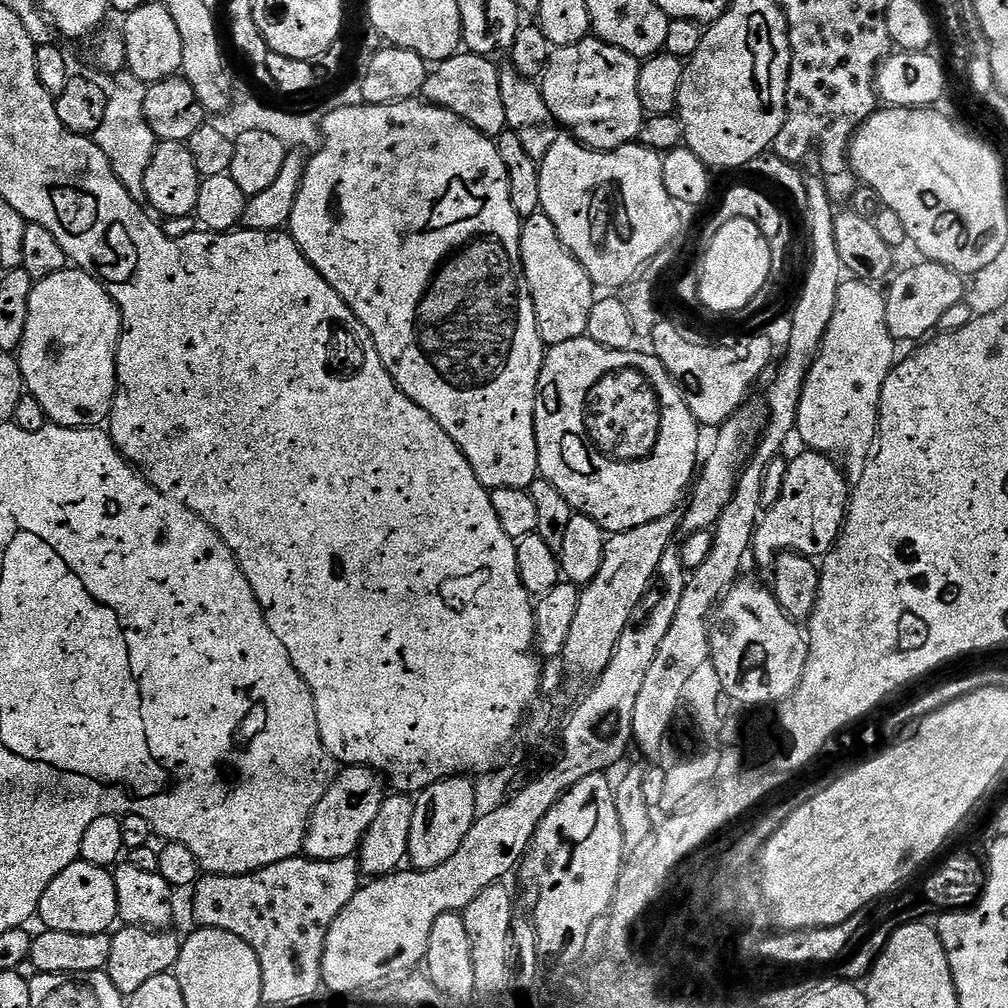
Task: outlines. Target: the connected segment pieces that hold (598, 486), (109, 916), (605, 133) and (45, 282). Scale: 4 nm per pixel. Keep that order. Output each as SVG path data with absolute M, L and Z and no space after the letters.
M587 335L579 336L577 340L570 342L551 345L545 351L542 374L536 387L536 441L538 442L540 476L550 481L562 494L562 498L570 502L573 513L598 522L598 526L605 534L634 530L634 526L646 526L650 522L661 520L663 516L673 515L681 507L686 493L693 487L694 477L698 472L698 461L701 459L700 432L702 433L702 428L696 423L694 414L690 414L690 406L686 406L684 393L672 381L666 366L662 366L662 362L656 355L640 351L644 350L615 352L598 346L598 342L589 340Z
M77 860L75 864L66 866L50 886L46 886L46 894L42 894L42 902L38 920L50 932L65 932L66 934L102 934L111 929L112 923L117 923L120 915L118 894L113 873L107 868L99 868Z
M589 38L574 46L557 48L548 57L548 66L542 77L546 106L550 106L550 114L554 114L561 129L571 133L585 148L594 148L598 152L613 152L624 144L639 141L646 119L642 98L638 98L640 66L641 61L635 56L626 54L626 50L618 50L618 46L610 46L605 40Z
M69 266L33 283L30 314L26 314L26 334L18 359L27 395L40 403L51 423L61 428L98 428L111 417L116 397L116 355L121 327L120 311L114 298L88 272Z

